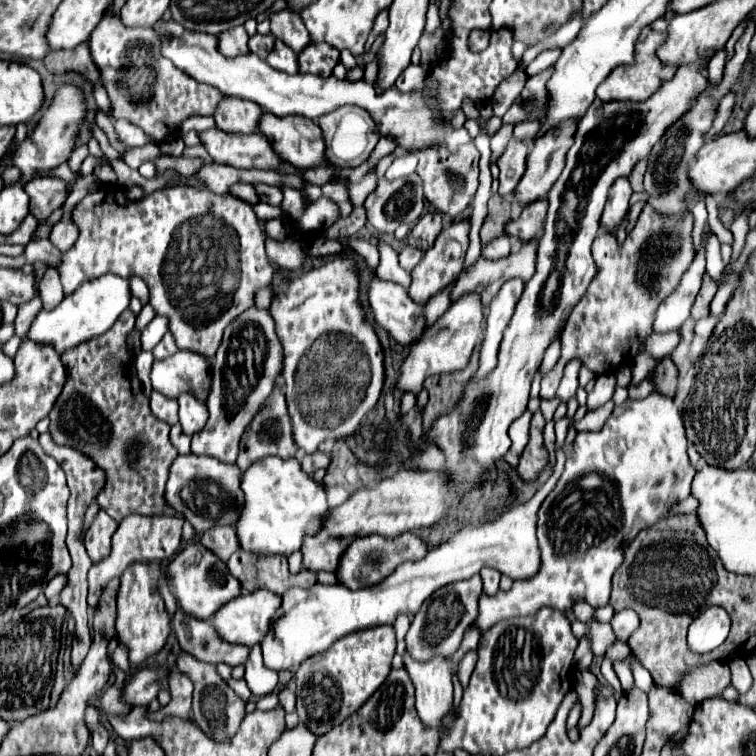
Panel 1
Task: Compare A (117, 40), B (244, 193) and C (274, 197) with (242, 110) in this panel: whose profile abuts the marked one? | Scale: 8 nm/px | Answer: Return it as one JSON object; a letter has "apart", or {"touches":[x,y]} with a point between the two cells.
{"A":{"touches":[218,106]},"B":"apart","C":"apart"}

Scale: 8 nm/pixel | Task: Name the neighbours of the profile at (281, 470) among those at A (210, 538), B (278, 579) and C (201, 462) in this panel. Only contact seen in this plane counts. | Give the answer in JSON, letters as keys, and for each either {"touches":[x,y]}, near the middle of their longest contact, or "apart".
{"A":{"touches":[237,537]},"B":{"touches":[275,554]},"C":{"touches":[244,498]}}

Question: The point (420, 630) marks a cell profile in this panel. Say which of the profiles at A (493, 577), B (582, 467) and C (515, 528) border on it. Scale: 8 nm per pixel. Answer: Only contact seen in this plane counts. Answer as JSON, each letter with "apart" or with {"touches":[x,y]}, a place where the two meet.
{"A":{"touches":[481,581]},"B":{"touches":[477,609]},"C":{"touches":[439,588]}}

